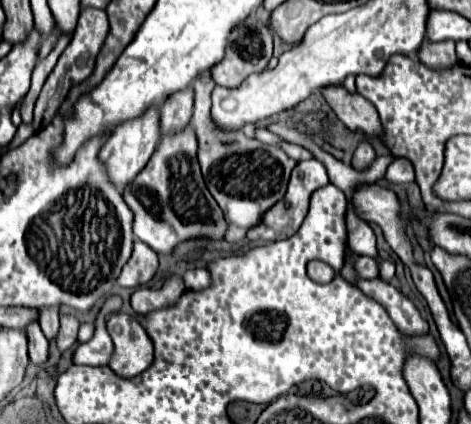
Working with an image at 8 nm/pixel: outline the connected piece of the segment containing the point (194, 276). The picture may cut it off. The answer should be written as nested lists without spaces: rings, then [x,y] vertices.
[[[204,268],[188,270],[188,272],[184,274],[184,284],[186,284],[188,290],[200,292],[200,290],[206,290],[206,288],[212,286],[212,276],[210,276],[210,272],[204,270]]]

